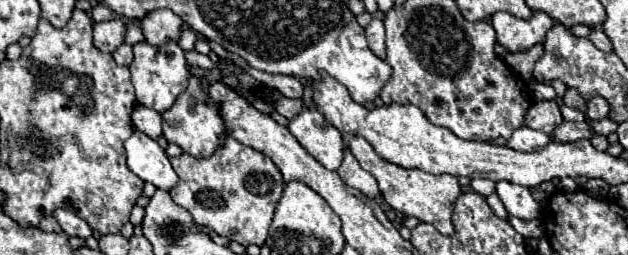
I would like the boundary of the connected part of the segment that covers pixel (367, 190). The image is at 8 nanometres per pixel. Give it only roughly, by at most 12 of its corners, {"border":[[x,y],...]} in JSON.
{"border":[[344,150],[338,174],[344,184],[374,198],[376,178]]}

